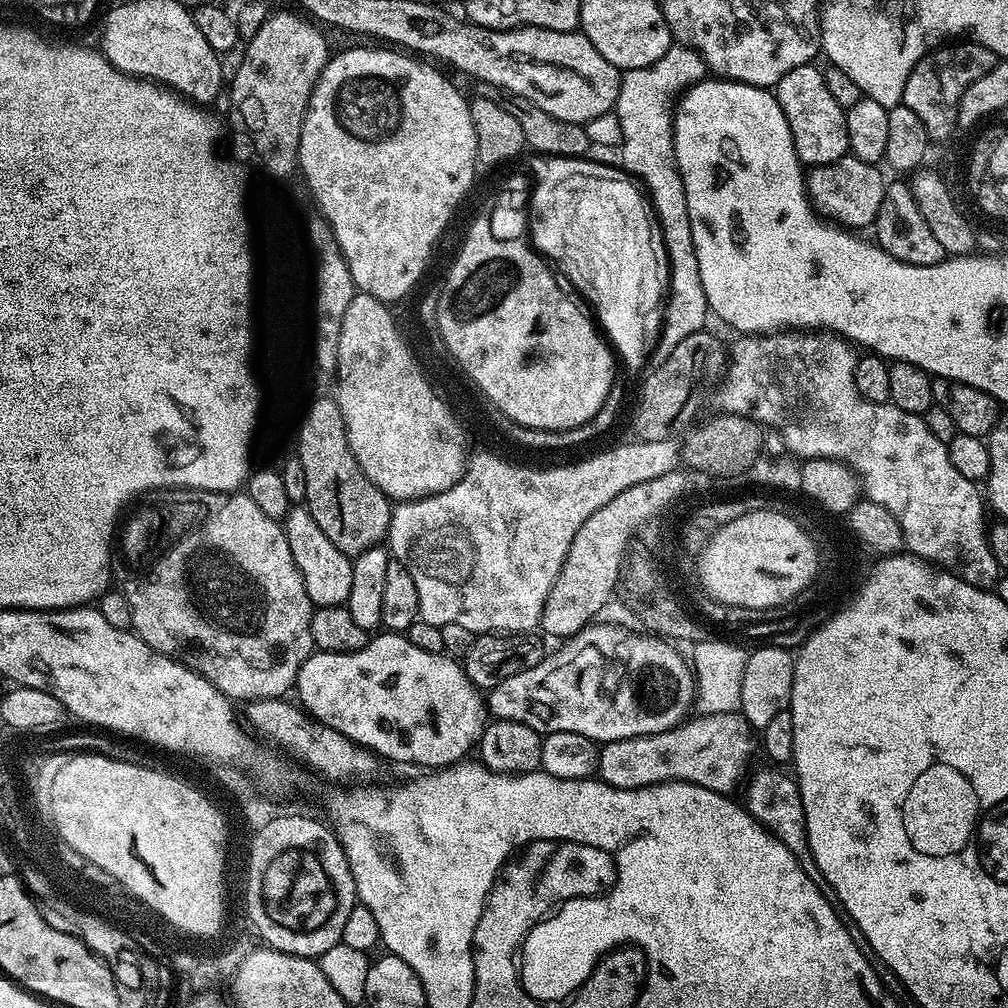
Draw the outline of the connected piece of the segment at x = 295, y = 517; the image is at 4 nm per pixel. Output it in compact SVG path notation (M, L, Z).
M289 507L287 516L282 521L286 534L286 542L290 542L290 554L294 554L294 562L302 574L302 582L306 582L306 594L316 608L326 606L347 605L350 594L350 574L352 560L322 534L318 522L309 514L307 507Z

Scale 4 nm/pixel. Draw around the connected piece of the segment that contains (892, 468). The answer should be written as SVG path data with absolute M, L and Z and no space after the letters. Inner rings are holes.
M769 334L766 336L746 336L741 335L739 337L740 340L736 345L731 345L730 348L730 359L728 361L728 366L726 369L726 383L723 385L724 388L724 405L722 405L723 411L733 412L734 414L738 414L739 416L748 416L751 420L755 420L759 422L761 425L769 426L768 424L773 424L774 427L780 431L780 436L784 439L784 444L789 448L791 455L796 458L803 458L804 460L810 459L832 459L832 460L841 460L843 463L847 464L850 468L855 469L857 473L862 477L863 487L866 489L867 499L873 500L874 502L878 502L878 506L886 506L886 510L890 510L890 514L894 514L894 518L898 518L898 522L902 526L902 530L904 531L904 542L907 548L907 551L911 553L911 555L919 556L922 560L927 560L928 563L936 565L938 568L943 568L947 571L953 572L958 578L962 578L962 582L966 582L970 586L974 586L975 588L986 588L989 590L995 589L1001 575L1002 569L1000 563L994 558L994 554L992 553L992 548L988 545L988 533L986 531L986 523L984 524L984 508L986 512L986 504L982 499L982 492L978 489L977 481L975 480L967 480L966 478L962 478L962 474L958 474L958 469L954 467L950 462L950 454L948 453L948 446L943 444L942 442L938 442L938 438L934 438L934 434L930 434L930 430L926 426L926 422L924 421L923 416L915 416L914 414L910 414L906 410L898 410L898 406L894 406L892 403L879 404L878 402L869 402L868 400L864 400L862 398L862 394L858 394L858 386L854 386L854 366L856 365L856 361L858 359L857 353L855 352L853 345L849 344L846 340L842 338L837 338L832 334Z

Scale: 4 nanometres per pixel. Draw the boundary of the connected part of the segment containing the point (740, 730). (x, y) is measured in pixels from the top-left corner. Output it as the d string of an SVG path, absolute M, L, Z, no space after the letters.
M739 712L714 716L697 715L675 724L670 730L658 734L646 734L634 738L622 738L599 749L596 757L596 769L599 779L615 788L645 788L655 784L669 784L677 780L687 784L697 784L711 792L731 793L731 788L745 775L744 766L752 752L753 729Z

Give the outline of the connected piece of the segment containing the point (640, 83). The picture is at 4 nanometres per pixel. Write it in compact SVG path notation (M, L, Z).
M673 42L670 46L670 50L666 50L666 54L662 54L662 58L658 58L658 62L654 62L650 66L645 68L630 68L627 69L621 75L620 89L618 90L618 98L616 99L616 107L614 109L615 116L618 122L621 124L621 143L618 147L618 153L620 153L620 160L624 163L623 171L627 173L629 177L635 178L637 181L644 180L643 187L646 189L647 199L650 201L651 211L654 213L655 223L664 231L664 248L668 251L668 264L666 260L666 303L662 308L662 316L664 312L664 329L660 332L660 341L654 344L654 347L650 352L650 364L652 368L662 366L662 362L666 362L666 358L670 358L670 354L674 351L674 346L678 346L678 342L682 342L682 338L690 338L690 334L695 332L705 331L707 320L710 320L710 309L706 302L706 290L702 290L702 274L698 274L698 258L694 254L694 234L690 234L690 214L686 210L686 186L682 186L682 178L680 172L676 168L676 155L674 154L674 138L672 137L672 117L670 113L670 104L668 108L667 100L668 96L672 95L676 90L683 89L685 86L691 86L696 84L697 81L705 79L706 65L703 57L695 48L692 48L689 44L681 44L679 42Z

